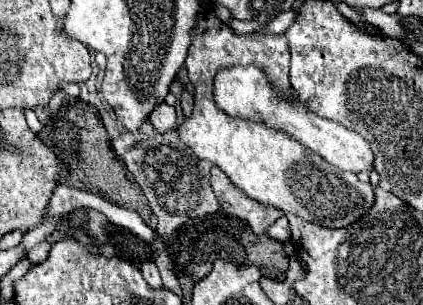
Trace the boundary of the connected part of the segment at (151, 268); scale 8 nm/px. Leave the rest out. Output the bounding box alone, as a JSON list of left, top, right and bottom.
[140,261,162,289]

